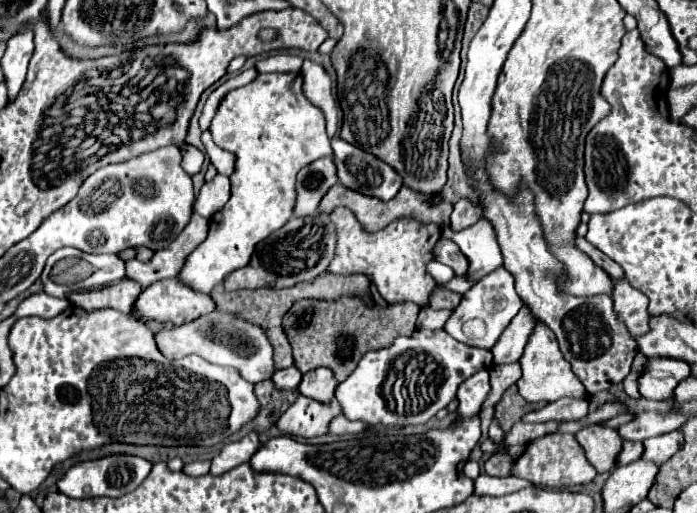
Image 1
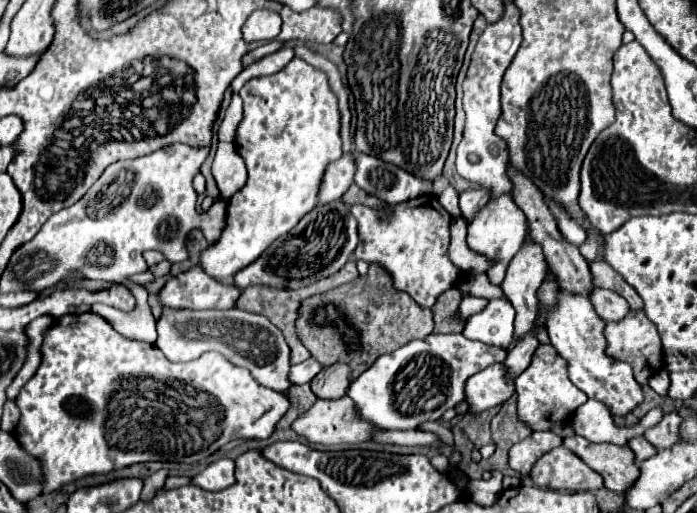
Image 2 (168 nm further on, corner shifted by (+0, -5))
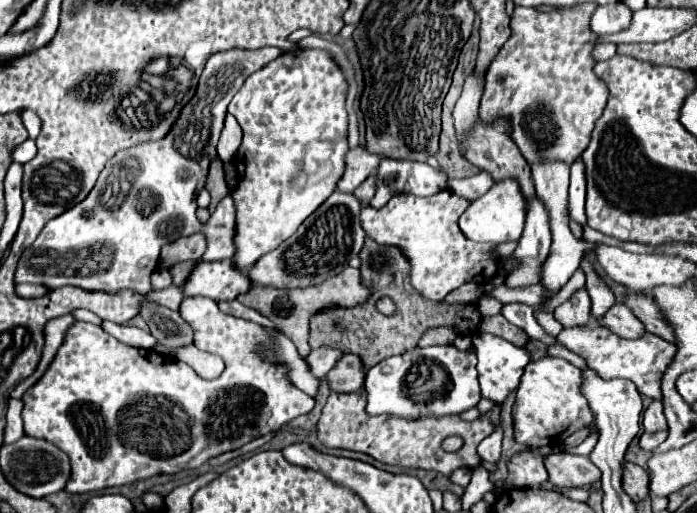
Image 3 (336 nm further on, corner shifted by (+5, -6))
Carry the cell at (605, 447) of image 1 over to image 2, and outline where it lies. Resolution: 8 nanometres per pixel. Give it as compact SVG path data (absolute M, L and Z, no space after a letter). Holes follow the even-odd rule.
M566 436L564 448L580 456L592 470L604 478L604 486L616 494L624 494L634 486L640 476L634 452L628 446L614 444L592 444L580 436Z

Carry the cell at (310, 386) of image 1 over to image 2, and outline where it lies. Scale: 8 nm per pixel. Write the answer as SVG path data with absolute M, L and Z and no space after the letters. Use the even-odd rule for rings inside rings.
M336 362L328 368L324 368L314 380L312 380L312 392L316 392L318 398L340 398L348 392L352 378L350 378L350 366Z

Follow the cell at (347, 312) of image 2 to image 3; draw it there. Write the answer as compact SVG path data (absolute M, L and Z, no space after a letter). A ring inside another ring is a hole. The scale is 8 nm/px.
M367 239L361 253L361 283L367 287L367 279L371 281L371 297L355 307L327 307L311 315L309 323L309 345L311 349L319 347L333 347L341 353L353 353L361 359L363 371L371 369L379 361L391 355L405 353L417 347L421 335L439 325L457 325L459 333L473 335L479 331L479 311L475 305L449 305L449 303L427 303L421 295L415 295L407 279L407 261L403 259L397 247L379 247L375 241ZM379 297L391 297L395 303L393 315L383 315L375 309L375 301Z

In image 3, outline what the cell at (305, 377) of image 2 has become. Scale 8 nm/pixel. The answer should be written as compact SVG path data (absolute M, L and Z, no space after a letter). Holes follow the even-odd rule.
M309 355L309 369L315 377L323 379L327 375L327 371L335 365L335 361L339 359L341 355Z

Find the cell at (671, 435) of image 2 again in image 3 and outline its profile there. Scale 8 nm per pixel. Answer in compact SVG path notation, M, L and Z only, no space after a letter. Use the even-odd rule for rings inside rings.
M655 399L643 413L643 427L647 433L657 433L667 429L667 421L663 415L663 405L659 399Z

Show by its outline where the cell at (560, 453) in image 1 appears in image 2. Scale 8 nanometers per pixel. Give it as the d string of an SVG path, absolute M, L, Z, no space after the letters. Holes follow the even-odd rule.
M558 446L544 454L532 468L532 482L550 490L598 490L602 476L586 466L574 452Z

